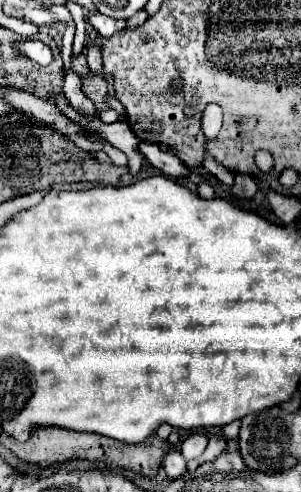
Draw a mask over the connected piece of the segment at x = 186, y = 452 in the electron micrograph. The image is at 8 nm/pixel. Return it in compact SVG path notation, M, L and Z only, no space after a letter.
M192 435L190 439L186 439L182 443L182 455L186 459L194 459L194 457L198 457L198 455L204 453L206 443L208 443L208 437L206 435Z

